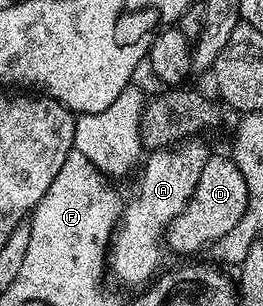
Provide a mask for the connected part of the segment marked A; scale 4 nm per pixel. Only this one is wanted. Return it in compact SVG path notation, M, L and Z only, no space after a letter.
M188 139L179 142L170 151L155 151L147 162L142 162L143 174L135 185L131 202L121 209L121 220L113 230L109 246L109 273L119 281L150 282L160 272L159 260L164 250L161 246L171 221L191 202L197 179L205 171L205 163L213 155L213 149L203 139Z

